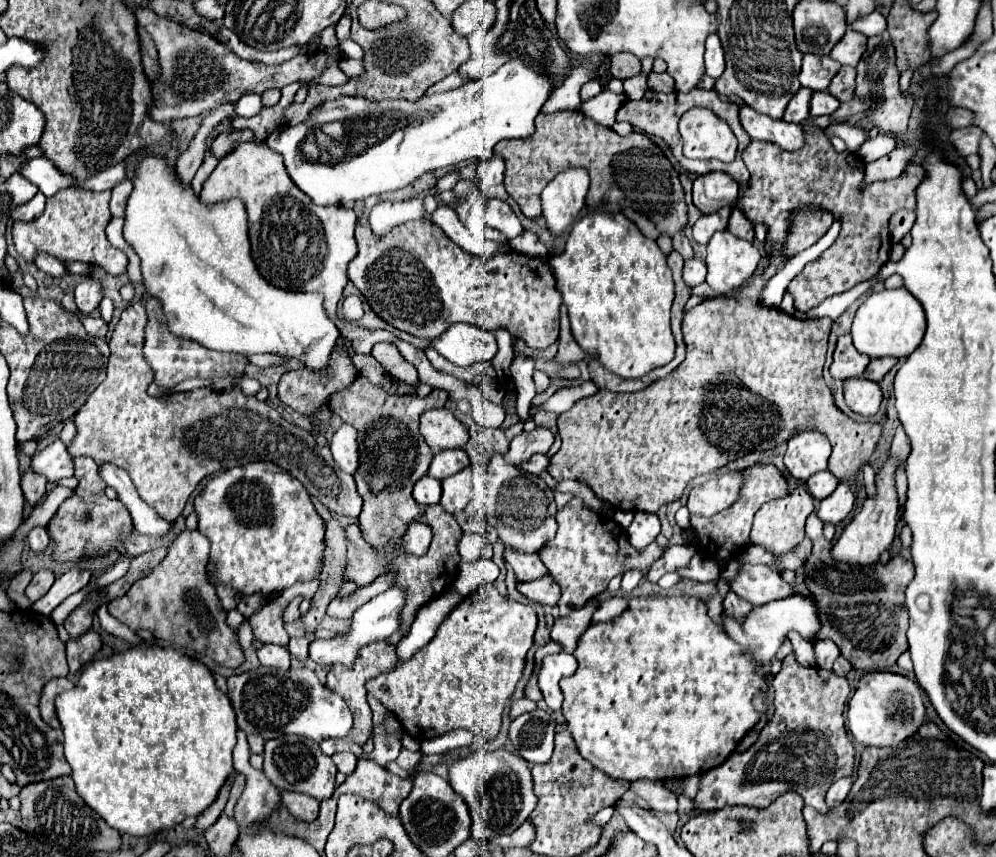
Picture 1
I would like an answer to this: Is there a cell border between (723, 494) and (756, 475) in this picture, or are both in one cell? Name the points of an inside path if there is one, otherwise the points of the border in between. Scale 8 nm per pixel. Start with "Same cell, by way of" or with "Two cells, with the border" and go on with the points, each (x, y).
Two cells, with the border (691, 515), (711, 517), (730, 508), (740, 498), (740, 491), (744, 486), (744, 471)

